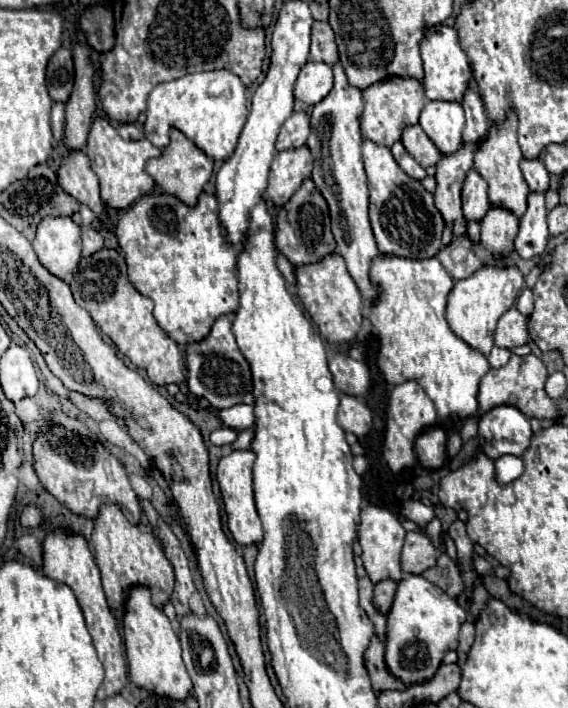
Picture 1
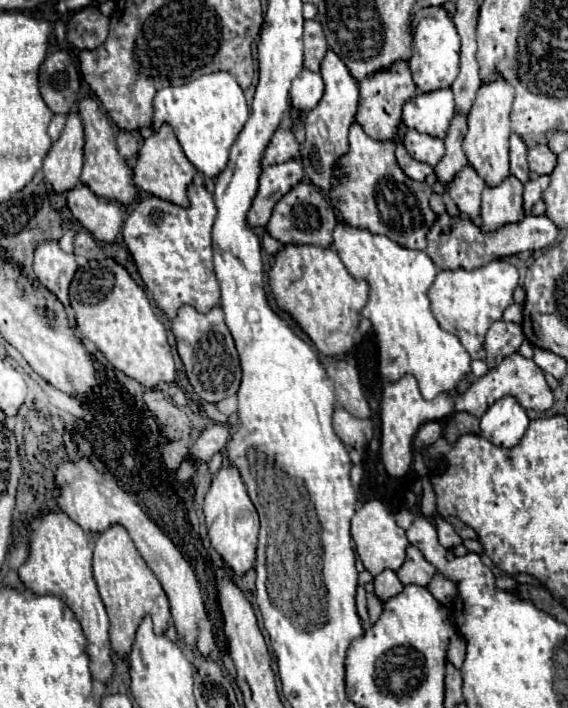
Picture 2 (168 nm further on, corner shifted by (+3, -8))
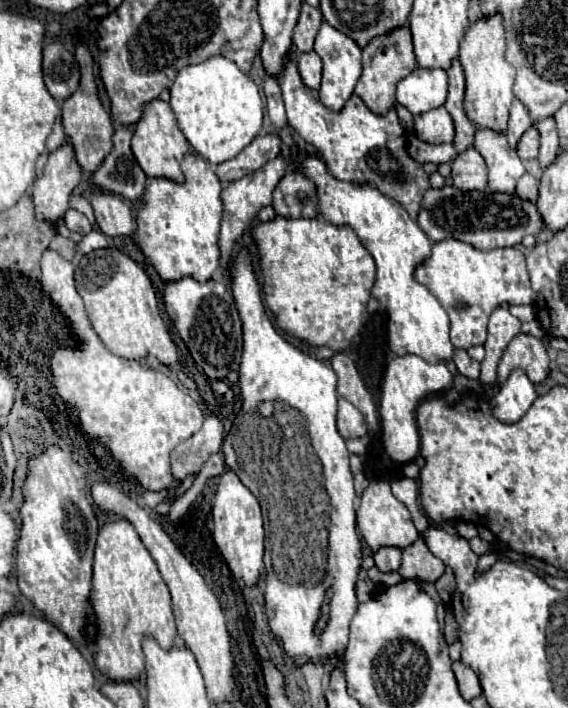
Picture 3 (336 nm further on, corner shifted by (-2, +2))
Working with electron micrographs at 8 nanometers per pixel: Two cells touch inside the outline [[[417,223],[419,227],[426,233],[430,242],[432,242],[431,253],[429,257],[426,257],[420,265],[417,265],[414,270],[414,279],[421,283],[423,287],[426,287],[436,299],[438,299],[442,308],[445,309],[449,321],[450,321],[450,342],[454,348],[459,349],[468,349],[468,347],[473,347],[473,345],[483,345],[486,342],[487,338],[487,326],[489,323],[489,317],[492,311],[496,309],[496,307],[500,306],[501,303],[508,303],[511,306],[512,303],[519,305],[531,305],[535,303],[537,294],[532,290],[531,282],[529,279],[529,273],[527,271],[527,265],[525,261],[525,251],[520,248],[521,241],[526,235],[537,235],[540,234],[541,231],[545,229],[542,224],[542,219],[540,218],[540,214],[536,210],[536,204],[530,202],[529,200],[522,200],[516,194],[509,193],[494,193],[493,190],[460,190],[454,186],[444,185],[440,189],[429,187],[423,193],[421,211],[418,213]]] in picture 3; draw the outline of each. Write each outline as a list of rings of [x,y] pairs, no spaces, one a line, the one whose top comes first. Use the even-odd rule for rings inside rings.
[[[444,185],[440,189],[429,187],[423,193],[421,211],[418,213],[417,223],[426,233],[430,242],[442,239],[458,239],[480,249],[493,251],[496,248],[520,247],[526,235],[537,235],[545,229],[536,204],[529,200],[522,200],[516,194],[494,193],[493,190],[460,190],[454,186]]]
[[[442,239],[432,242],[431,253],[414,270],[414,279],[426,287],[442,308],[450,321],[450,342],[454,348],[468,349],[473,345],[483,345],[487,338],[487,326],[492,311],[501,303],[531,305],[537,294],[532,290],[525,261],[525,251],[520,247],[496,248],[482,251],[458,241]]]

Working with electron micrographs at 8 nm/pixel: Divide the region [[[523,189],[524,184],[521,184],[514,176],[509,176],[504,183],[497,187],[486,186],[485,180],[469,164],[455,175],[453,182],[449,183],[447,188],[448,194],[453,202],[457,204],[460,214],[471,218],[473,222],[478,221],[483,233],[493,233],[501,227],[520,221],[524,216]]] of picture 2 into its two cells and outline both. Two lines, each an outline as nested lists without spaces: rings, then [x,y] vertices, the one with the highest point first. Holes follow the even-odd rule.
[[[467,164],[455,175],[447,190],[453,202],[457,204],[460,214],[477,222],[481,214],[482,194],[485,188],[485,180]]]
[[[509,176],[497,187],[486,186],[482,194],[479,226],[483,233],[493,233],[501,227],[517,223],[524,216],[521,184]]]

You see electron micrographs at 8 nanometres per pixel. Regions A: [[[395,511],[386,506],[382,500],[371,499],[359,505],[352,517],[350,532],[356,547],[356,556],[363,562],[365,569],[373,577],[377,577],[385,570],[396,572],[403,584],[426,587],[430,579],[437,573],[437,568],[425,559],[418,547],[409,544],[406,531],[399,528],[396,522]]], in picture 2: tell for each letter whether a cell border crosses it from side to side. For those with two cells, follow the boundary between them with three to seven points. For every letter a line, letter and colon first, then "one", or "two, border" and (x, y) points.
A: two, border (409, 544), (405, 548), (405, 558), (402, 564), (395, 571)

